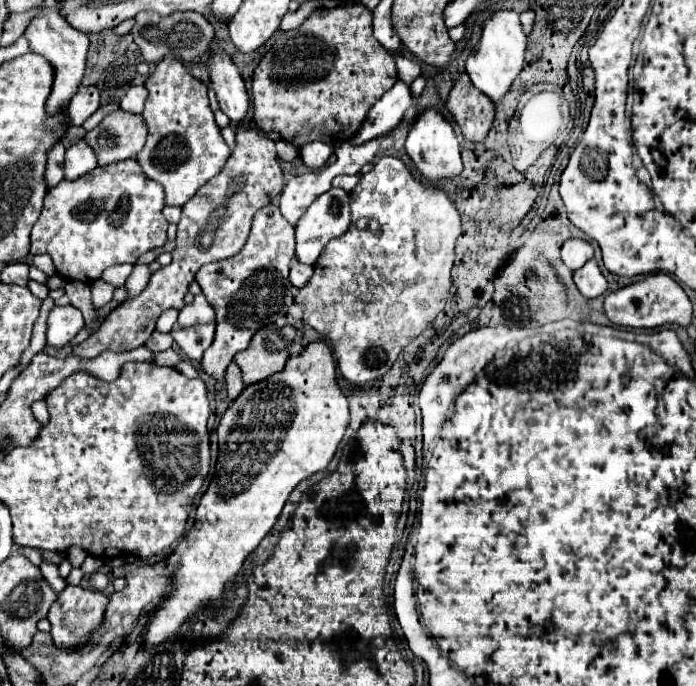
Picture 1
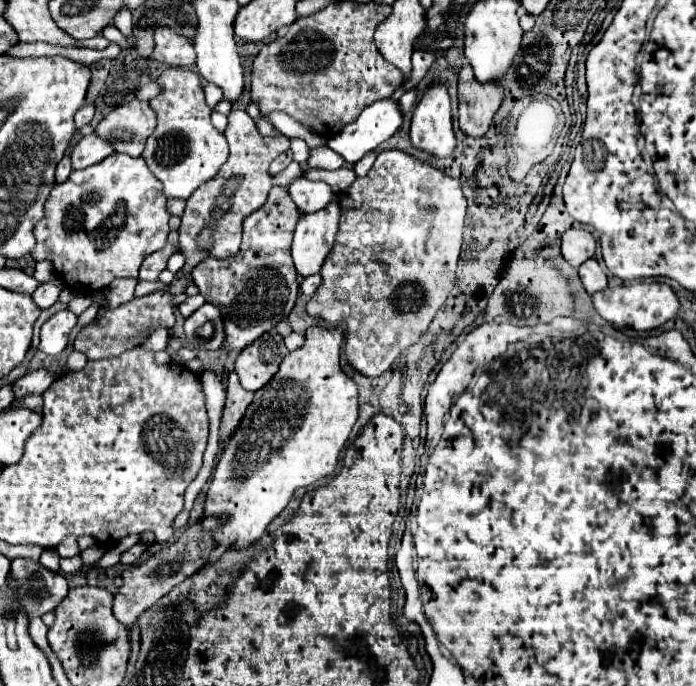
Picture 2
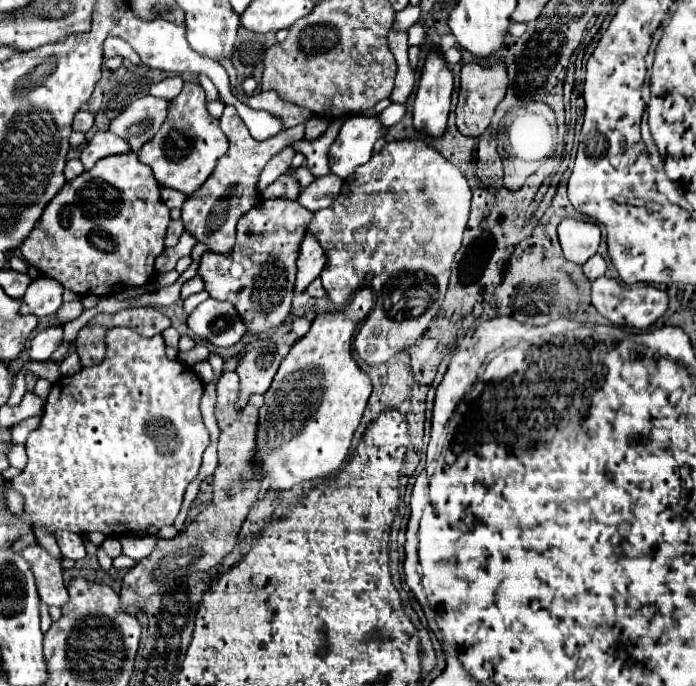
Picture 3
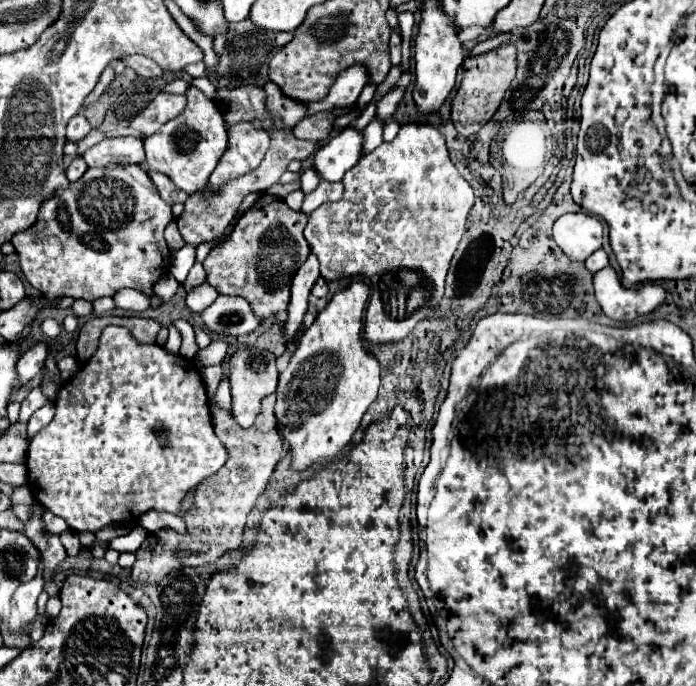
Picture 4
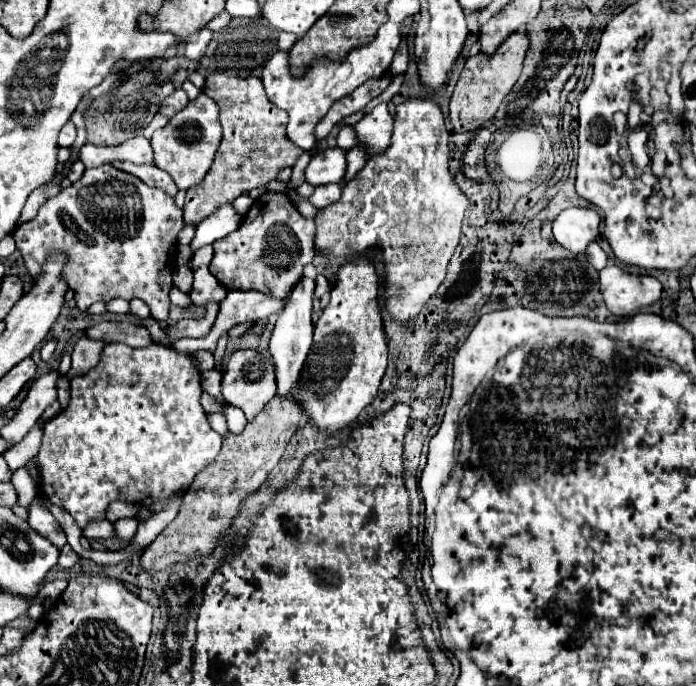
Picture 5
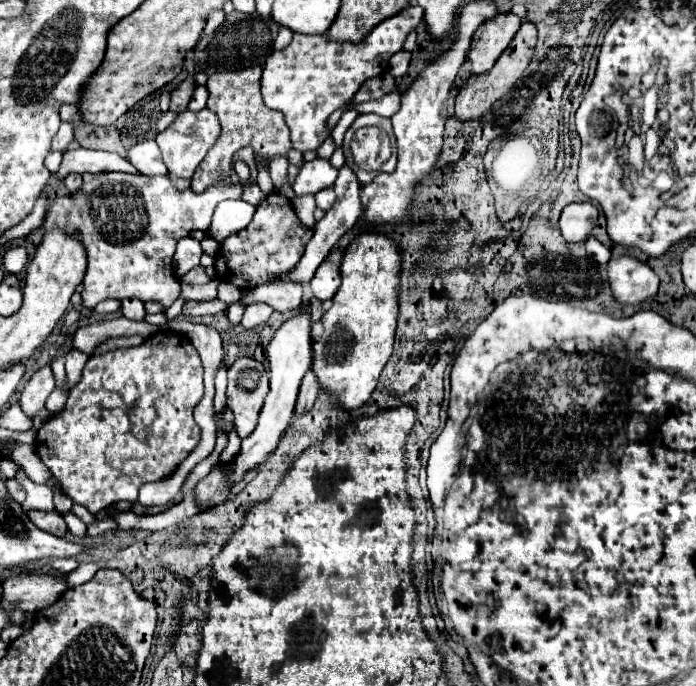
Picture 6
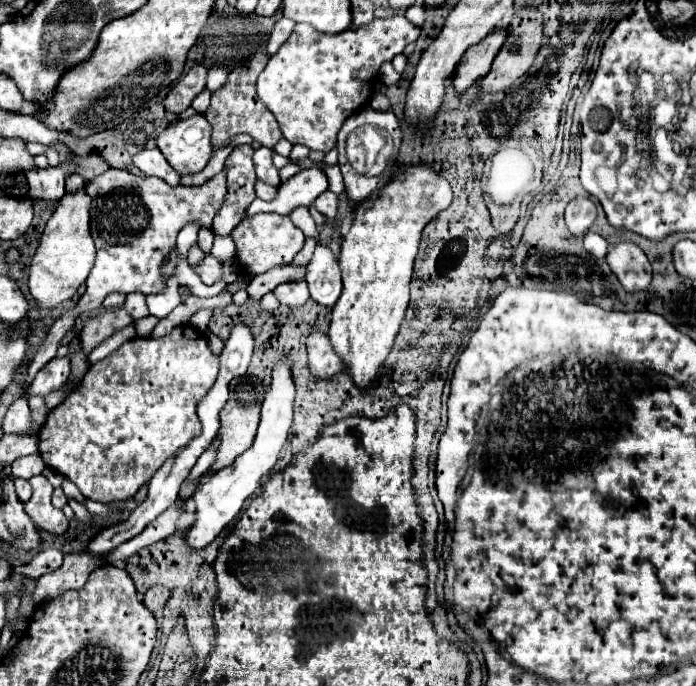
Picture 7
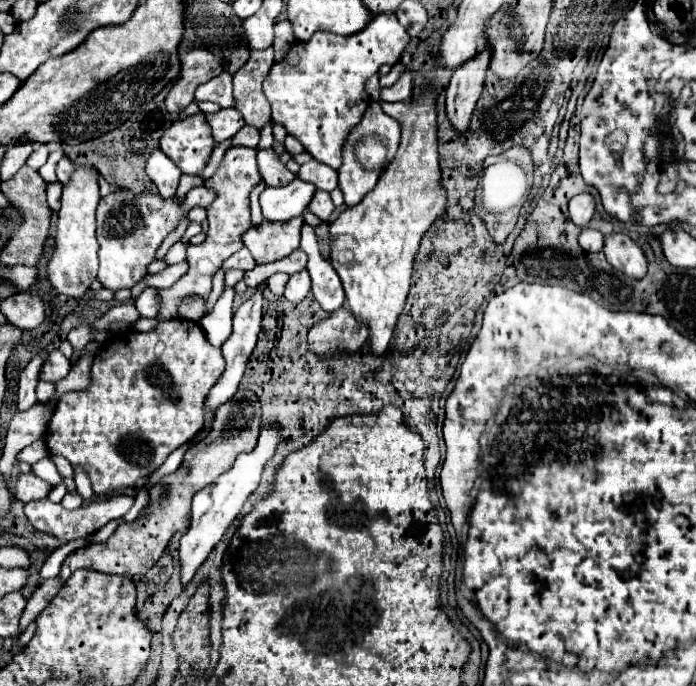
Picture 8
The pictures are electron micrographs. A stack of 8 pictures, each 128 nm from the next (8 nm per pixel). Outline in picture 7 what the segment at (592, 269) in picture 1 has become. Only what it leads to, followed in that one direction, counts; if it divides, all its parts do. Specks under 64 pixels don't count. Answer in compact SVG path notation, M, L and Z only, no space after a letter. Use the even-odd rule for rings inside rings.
M588 232L588 234L586 234L586 238L584 238L584 248L586 248L596 260L606 258L606 252L608 252L606 240L604 240L600 234L596 234L596 232Z

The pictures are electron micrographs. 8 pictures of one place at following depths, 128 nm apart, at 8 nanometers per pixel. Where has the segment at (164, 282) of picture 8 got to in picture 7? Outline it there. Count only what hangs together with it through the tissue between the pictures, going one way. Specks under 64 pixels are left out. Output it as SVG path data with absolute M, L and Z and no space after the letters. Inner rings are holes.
M139 292L128 294L128 296L126 296L126 302L124 302L124 310L130 312L130 316L132 316L134 320L140 320L140 318L148 316L146 296Z

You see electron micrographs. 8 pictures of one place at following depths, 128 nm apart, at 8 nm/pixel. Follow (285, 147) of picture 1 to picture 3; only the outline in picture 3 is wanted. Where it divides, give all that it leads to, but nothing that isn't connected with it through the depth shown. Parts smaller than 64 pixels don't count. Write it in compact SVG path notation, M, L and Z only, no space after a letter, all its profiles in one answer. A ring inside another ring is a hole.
M284 148L282 152L278 152L266 166L264 166L264 170L262 170L262 176L260 176L260 182L258 182L258 190L264 190L268 184L272 184L288 166L290 166L290 162L292 162L292 158L294 158L294 148Z

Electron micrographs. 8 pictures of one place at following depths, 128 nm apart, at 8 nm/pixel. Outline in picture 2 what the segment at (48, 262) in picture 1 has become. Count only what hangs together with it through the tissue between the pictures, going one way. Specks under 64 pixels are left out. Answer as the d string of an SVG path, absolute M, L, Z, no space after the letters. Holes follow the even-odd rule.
M46 260L36 262L36 266L34 266L34 278L36 278L38 282L48 282L48 280L52 280L54 276L56 276L56 272L54 272L52 264L48 264Z

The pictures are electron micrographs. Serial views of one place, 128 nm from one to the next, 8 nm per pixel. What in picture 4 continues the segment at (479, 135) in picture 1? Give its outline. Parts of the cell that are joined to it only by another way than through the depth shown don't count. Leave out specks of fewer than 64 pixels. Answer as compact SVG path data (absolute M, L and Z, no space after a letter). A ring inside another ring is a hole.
M510 44L464 60L462 82L452 100L452 122L458 130L458 134L472 136L472 134L466 134L466 128L482 126L494 116L500 102L504 100L504 94L506 94L514 74L516 74L516 48Z

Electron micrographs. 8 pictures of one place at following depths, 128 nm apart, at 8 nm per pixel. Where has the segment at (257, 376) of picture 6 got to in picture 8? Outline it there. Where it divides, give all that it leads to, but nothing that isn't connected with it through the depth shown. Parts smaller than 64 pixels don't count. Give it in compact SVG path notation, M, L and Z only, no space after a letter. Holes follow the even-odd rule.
M238 390L228 404L222 404L218 408L212 432L204 438L204 442L190 448L190 452L184 454L184 460L188 460L186 470L176 470L174 474L164 476L158 484L150 488L150 504L146 516L130 524L120 524L106 542L90 544L88 548L80 548L68 554L58 572L58 580L62 582L68 580L68 576L72 576L72 572L80 568L104 574L124 574L124 576L144 574L146 570L150 570L166 550L172 534L180 528L178 524L184 524L186 518L190 516L192 496L198 490L212 484L212 480L216 480L220 474L228 472L238 454L252 452L256 448L258 434L260 434L260 402L254 392Z

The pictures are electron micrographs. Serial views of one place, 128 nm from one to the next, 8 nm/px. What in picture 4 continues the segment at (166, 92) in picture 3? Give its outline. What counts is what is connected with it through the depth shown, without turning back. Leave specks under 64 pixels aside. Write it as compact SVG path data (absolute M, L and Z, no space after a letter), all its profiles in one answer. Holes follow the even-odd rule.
M176 78L176 80L170 80L164 84L164 92L168 92L168 94L184 94L186 88L188 88L188 82L182 78Z

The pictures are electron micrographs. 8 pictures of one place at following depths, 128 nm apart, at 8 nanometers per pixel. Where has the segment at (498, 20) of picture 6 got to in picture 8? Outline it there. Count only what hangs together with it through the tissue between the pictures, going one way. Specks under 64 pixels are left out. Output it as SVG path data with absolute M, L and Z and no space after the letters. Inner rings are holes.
M484 48L478 56L460 64L446 88L446 112L458 132L468 128L472 110L480 98L486 70L490 64L490 48Z

